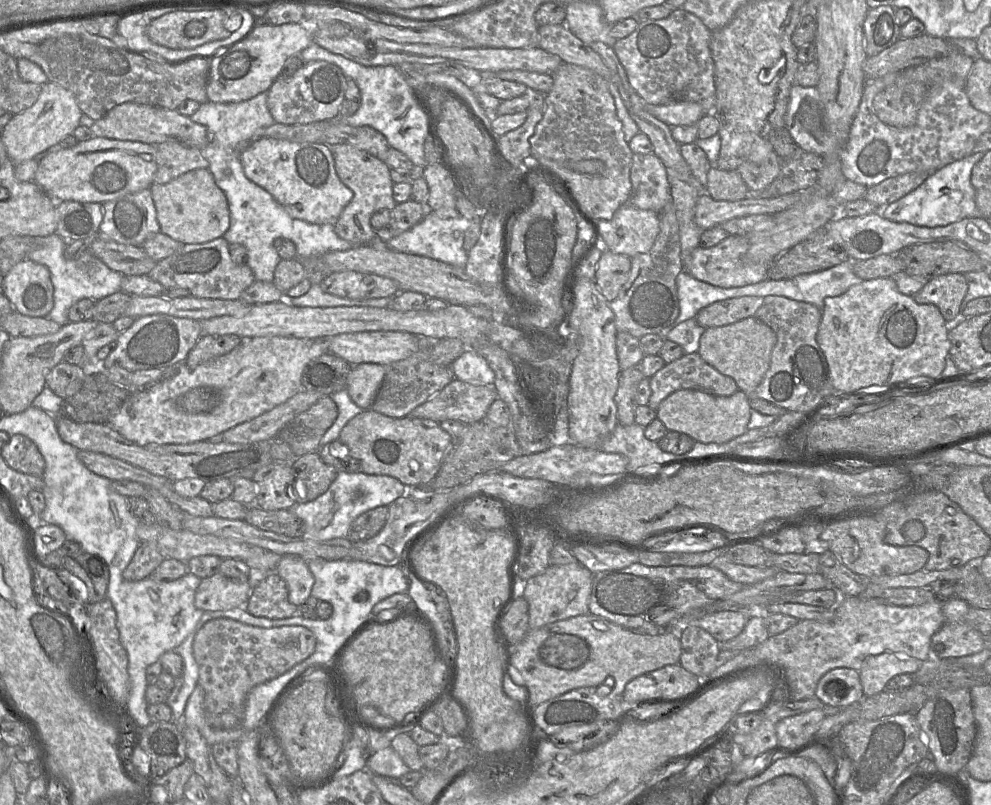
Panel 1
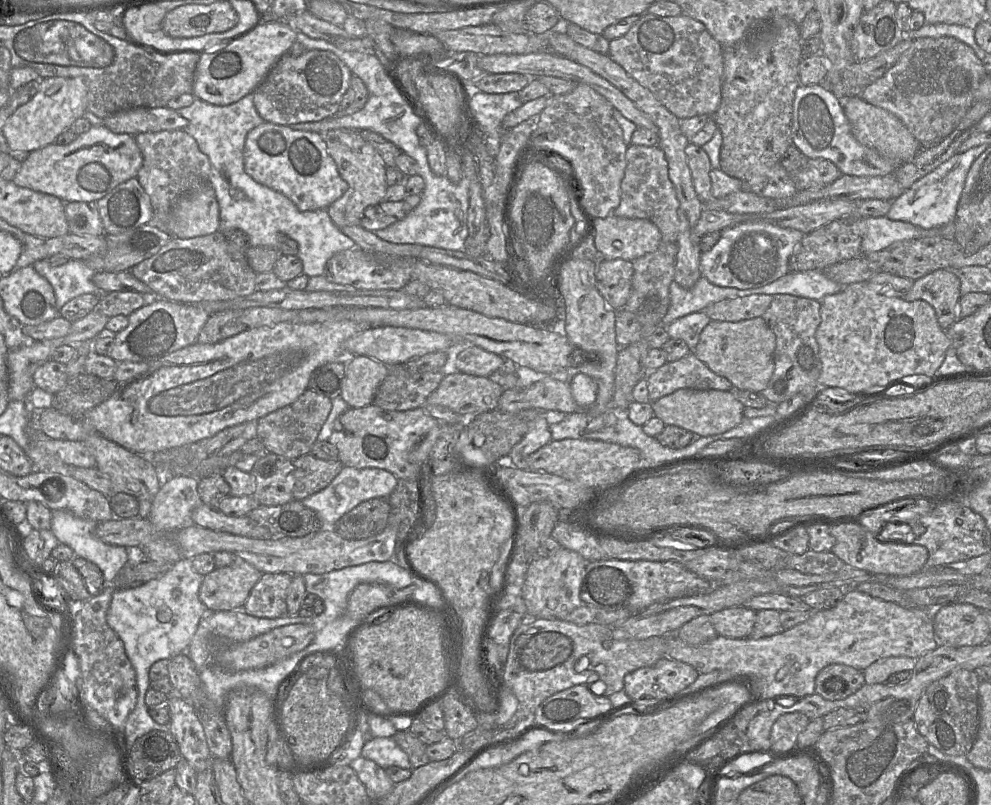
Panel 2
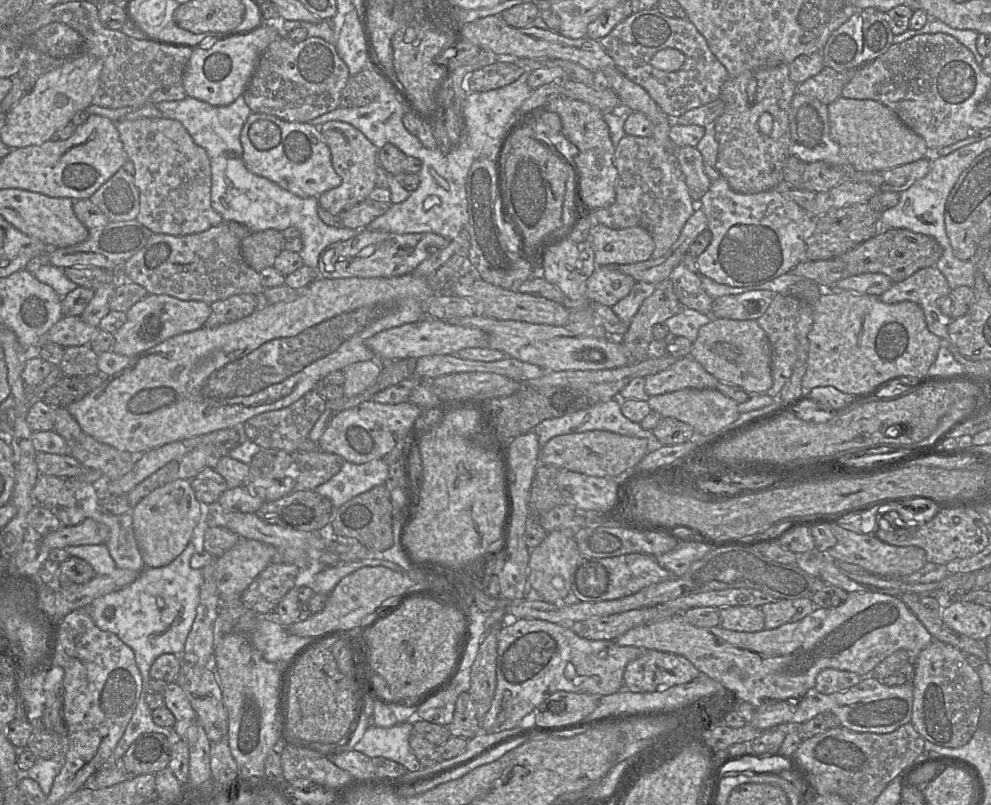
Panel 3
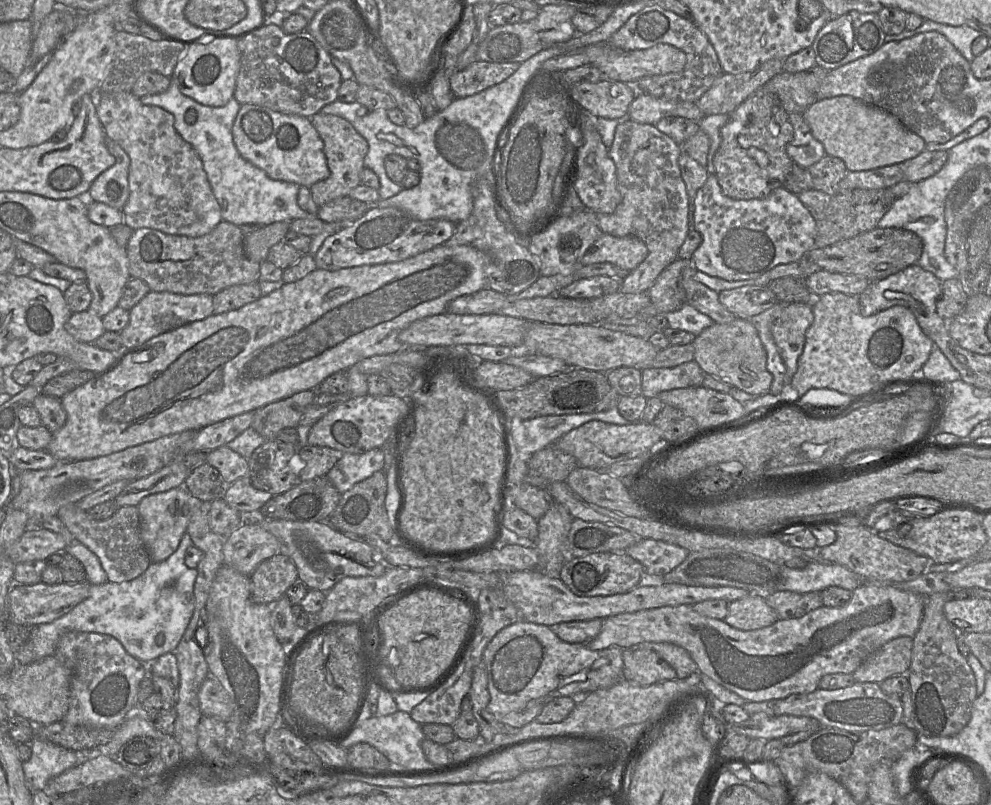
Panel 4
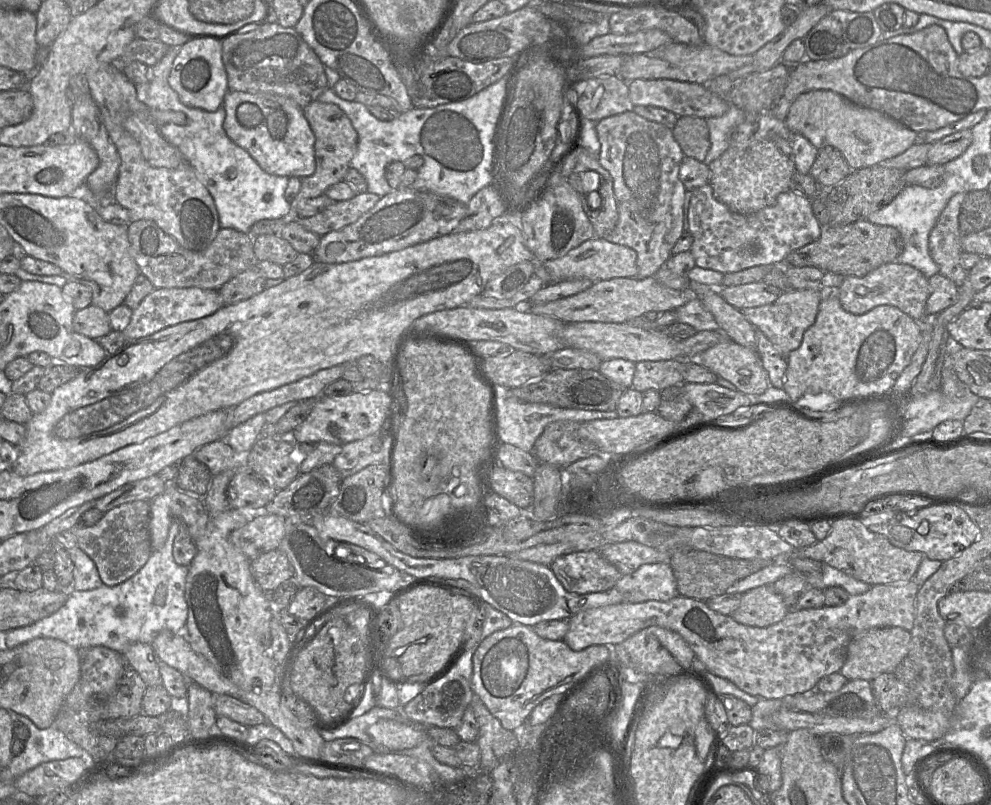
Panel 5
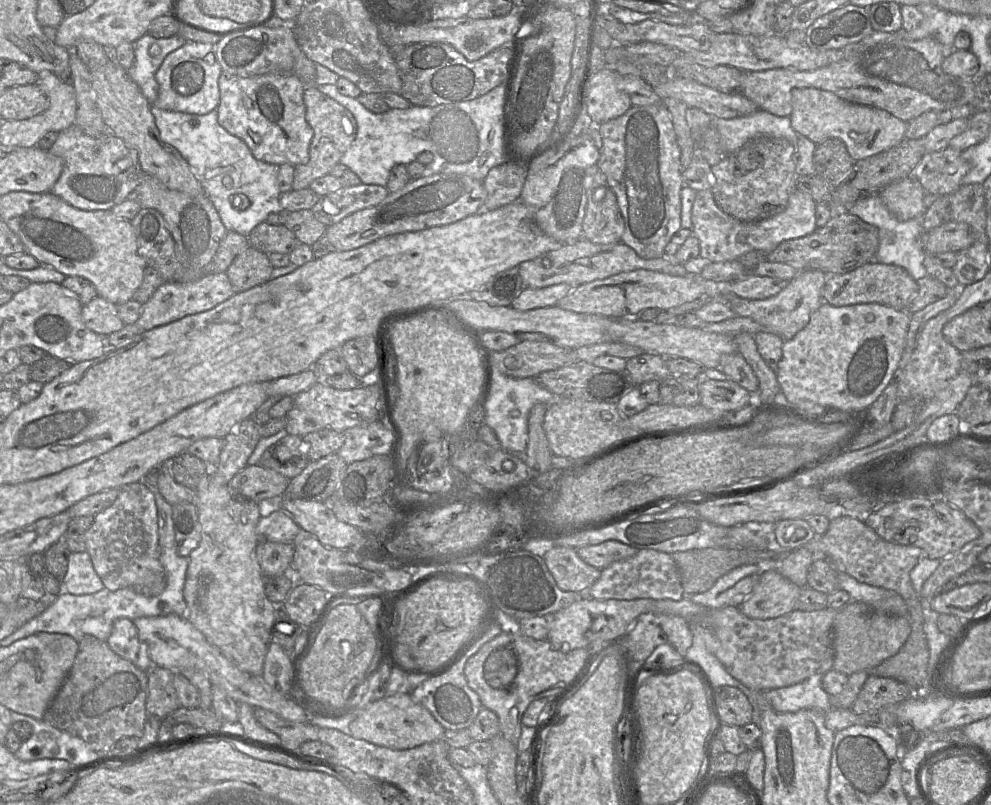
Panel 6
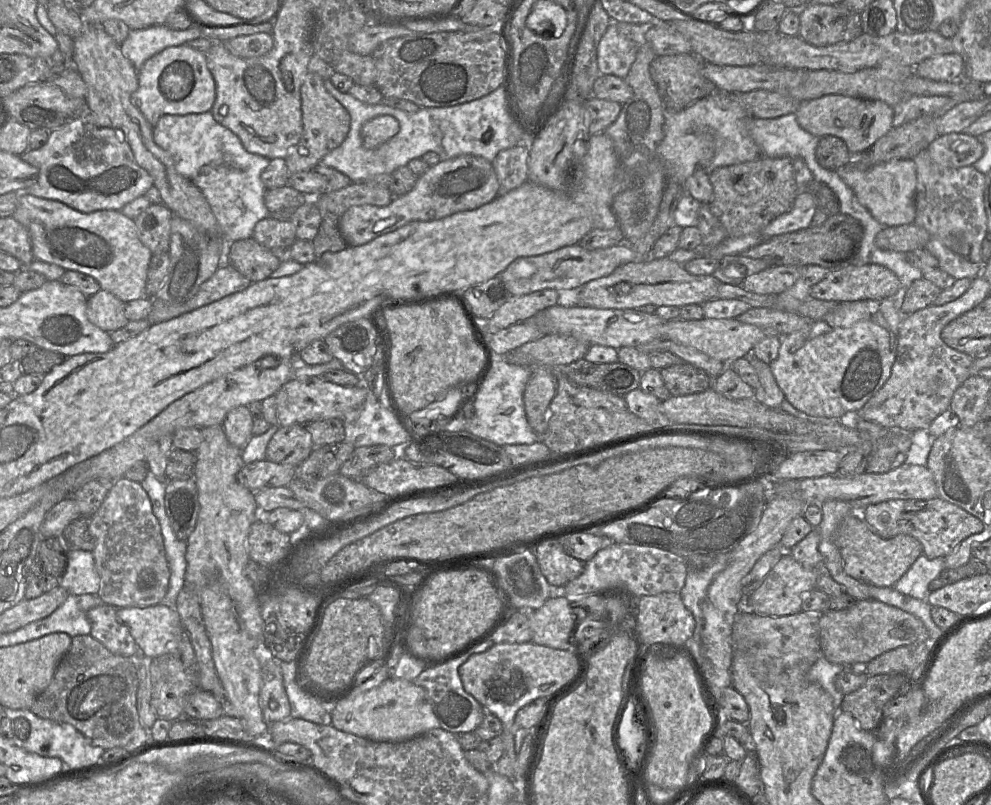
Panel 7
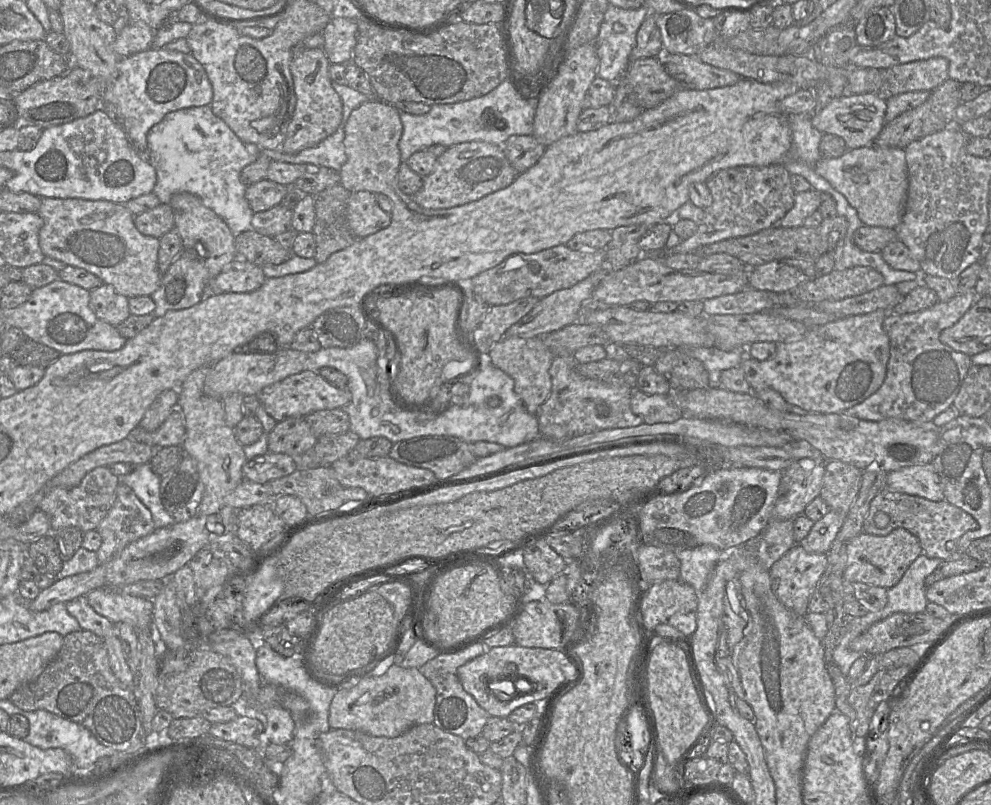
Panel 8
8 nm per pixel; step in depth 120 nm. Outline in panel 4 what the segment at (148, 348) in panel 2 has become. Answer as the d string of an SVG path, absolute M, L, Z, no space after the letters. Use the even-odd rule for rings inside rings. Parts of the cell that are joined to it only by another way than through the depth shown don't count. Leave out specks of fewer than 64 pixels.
M154 292L146 294L129 312L128 324L120 331L122 348L131 349L164 332L187 323L205 319L213 314L213 295Z

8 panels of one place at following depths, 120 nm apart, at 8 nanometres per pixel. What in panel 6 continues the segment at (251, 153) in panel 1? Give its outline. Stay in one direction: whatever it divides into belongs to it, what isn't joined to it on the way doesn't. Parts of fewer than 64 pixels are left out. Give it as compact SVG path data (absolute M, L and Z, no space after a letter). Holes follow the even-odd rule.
M222 72L219 77L218 123L241 139L255 159L296 166L309 161L313 130L306 121L304 86L293 73L273 73L243 78Z

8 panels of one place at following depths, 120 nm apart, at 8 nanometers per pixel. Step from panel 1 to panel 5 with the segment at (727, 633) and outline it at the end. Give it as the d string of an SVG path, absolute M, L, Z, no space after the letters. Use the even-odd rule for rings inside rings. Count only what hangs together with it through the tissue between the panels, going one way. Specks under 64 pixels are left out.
M772 585L756 587L742 594L741 602L731 617L738 623L751 627L768 627L780 622L789 613L783 597Z

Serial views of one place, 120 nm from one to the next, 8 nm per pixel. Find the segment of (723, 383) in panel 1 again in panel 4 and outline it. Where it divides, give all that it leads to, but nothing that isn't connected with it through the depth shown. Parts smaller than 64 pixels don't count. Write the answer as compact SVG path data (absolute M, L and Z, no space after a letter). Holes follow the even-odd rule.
M694 360L671 368L644 368L641 370L642 395L649 399L664 391L699 387L704 376L705 372Z

